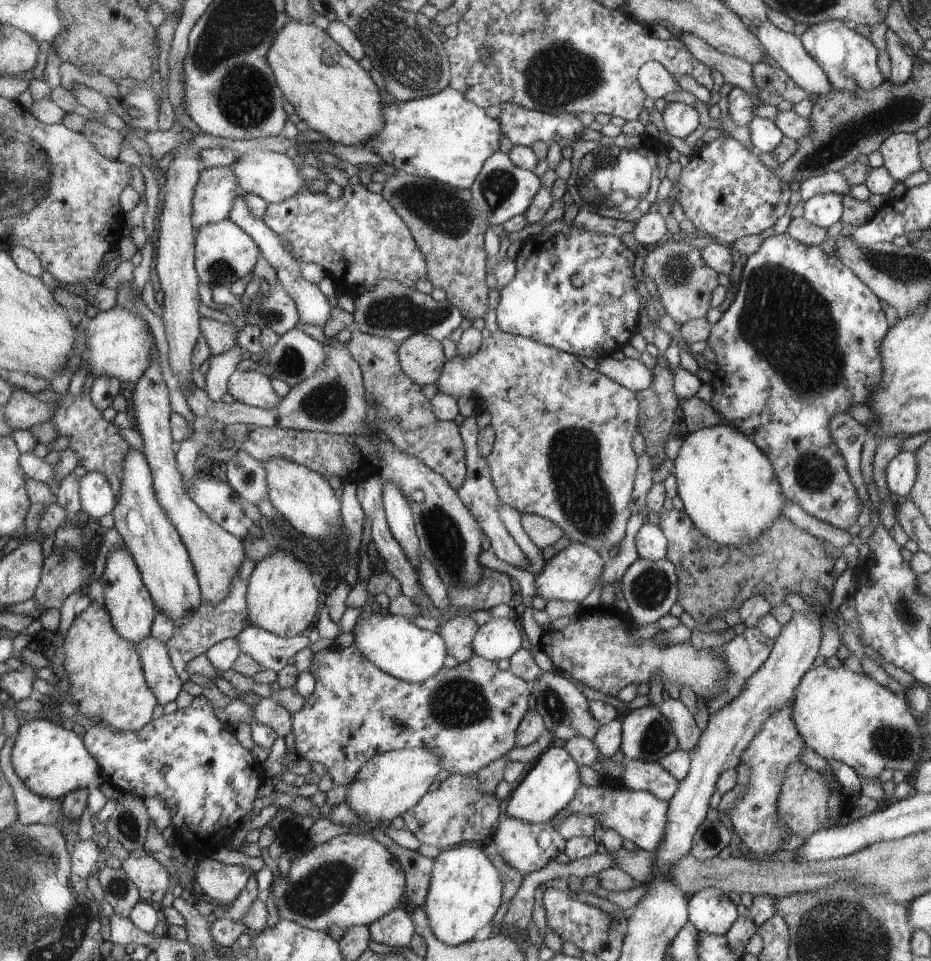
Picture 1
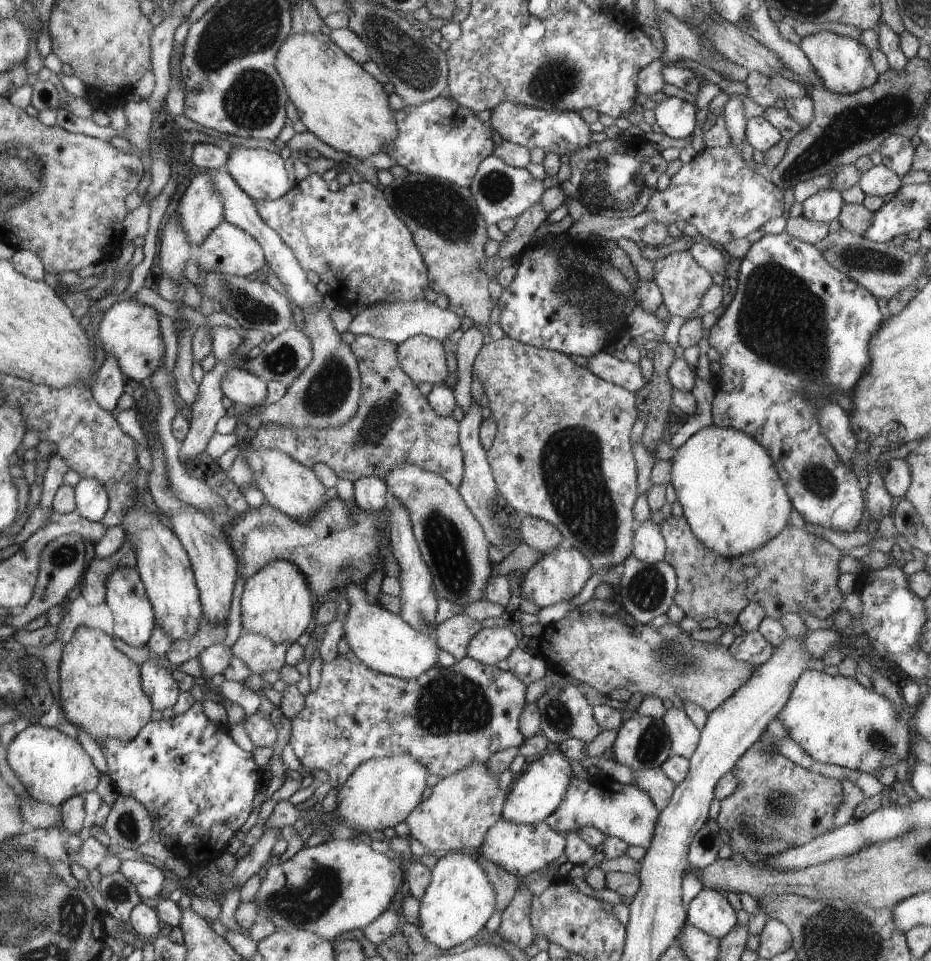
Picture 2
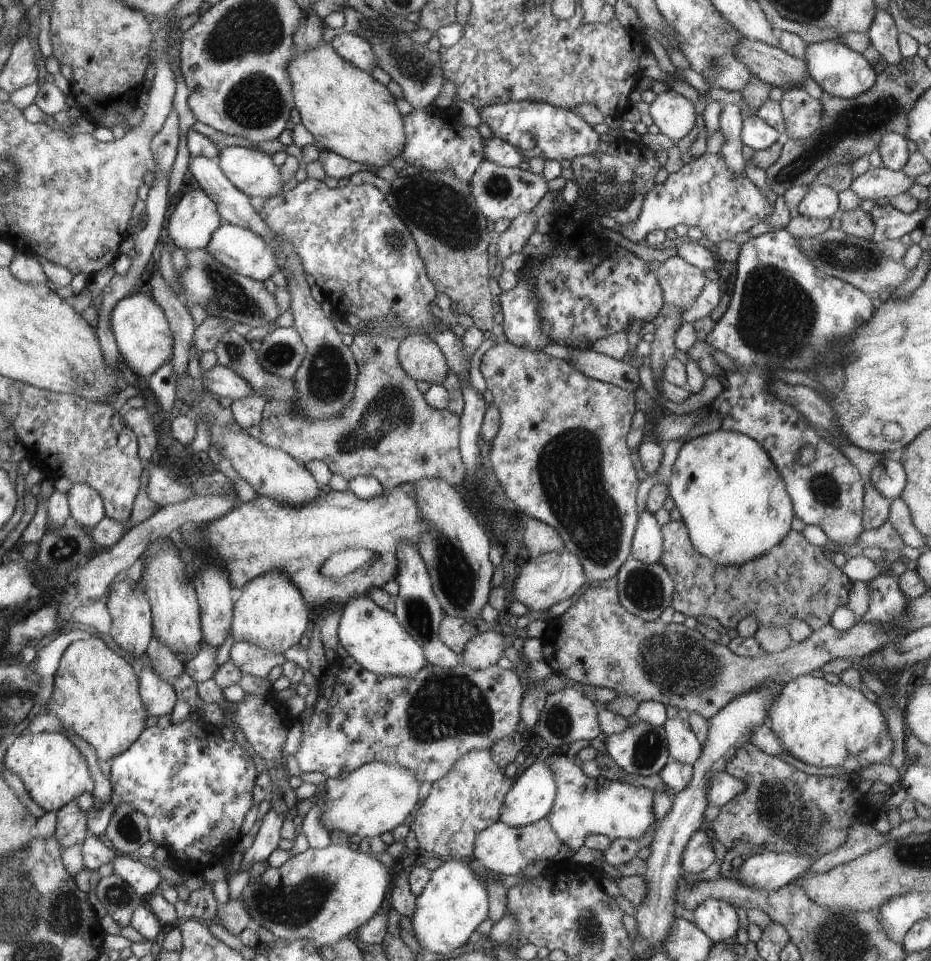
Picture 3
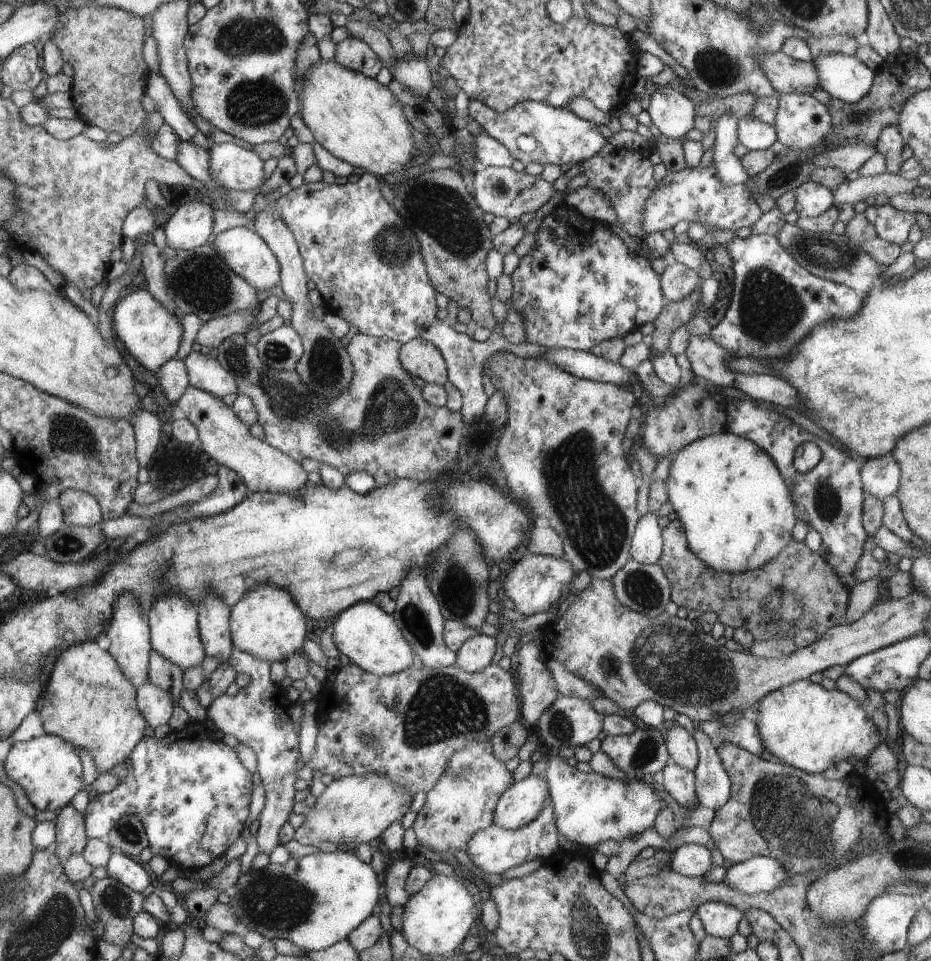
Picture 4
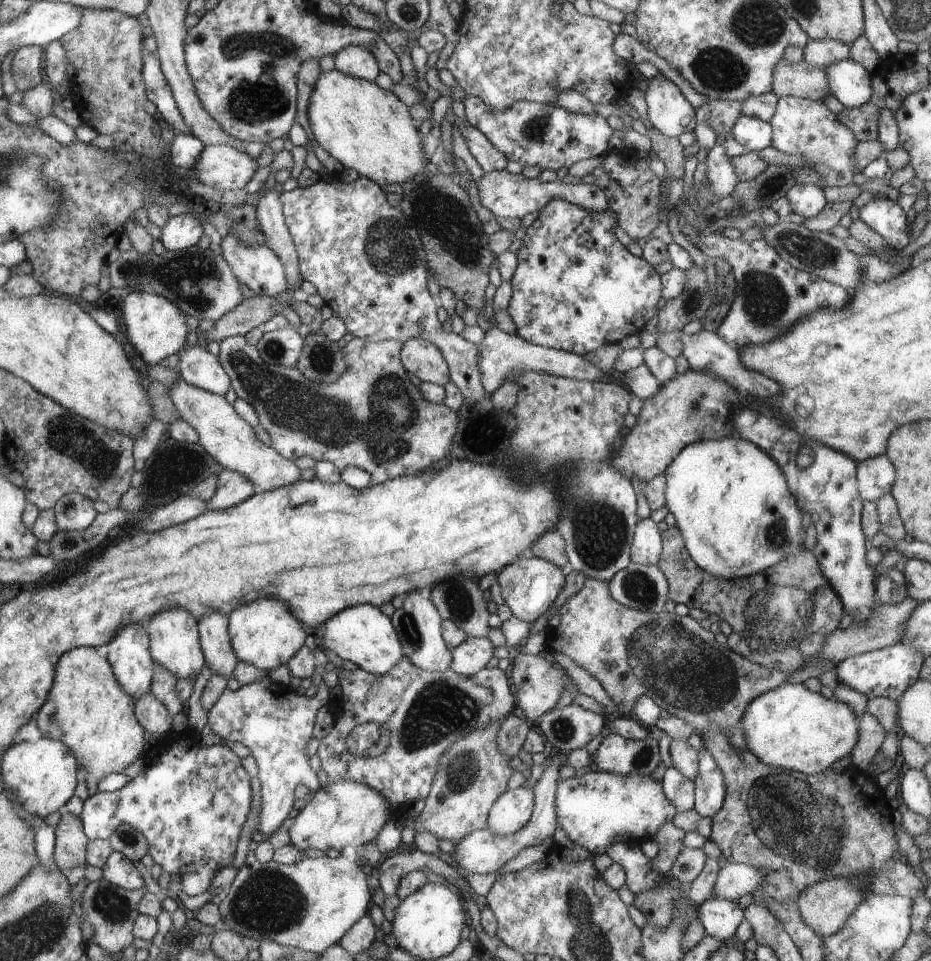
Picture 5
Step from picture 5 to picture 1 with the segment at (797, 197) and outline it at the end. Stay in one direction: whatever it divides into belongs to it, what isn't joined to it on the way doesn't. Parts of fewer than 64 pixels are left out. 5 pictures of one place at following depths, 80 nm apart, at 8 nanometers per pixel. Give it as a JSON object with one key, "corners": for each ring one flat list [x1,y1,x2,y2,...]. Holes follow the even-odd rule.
{"corners":[[824,194,812,196,803,202,803,218,815,226,827,229,841,221,843,214,842,195]]}

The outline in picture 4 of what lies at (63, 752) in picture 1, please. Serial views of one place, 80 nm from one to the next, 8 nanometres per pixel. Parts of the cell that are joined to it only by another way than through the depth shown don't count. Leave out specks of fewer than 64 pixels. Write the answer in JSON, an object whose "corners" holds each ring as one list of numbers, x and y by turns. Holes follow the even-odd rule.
{"corners":[[44,734,39,738,13,744,4,762,4,770,10,780,24,789,37,811,61,810,70,804,78,792,89,792,92,789,83,779,82,761,78,753,64,738]]}

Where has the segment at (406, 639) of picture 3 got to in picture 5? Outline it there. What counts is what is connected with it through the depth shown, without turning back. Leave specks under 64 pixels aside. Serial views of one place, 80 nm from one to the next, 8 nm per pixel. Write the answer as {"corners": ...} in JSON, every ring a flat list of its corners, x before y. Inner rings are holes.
{"corners":[[359,604,353,607,345,608,336,615,330,617,325,623,322,623,322,650,330,650,348,662,354,662,359,669,365,670,375,675,381,675,388,672,390,668,397,665,404,658,404,646,402,646,400,637,393,627,393,621,380,611,380,607,371,604]]}

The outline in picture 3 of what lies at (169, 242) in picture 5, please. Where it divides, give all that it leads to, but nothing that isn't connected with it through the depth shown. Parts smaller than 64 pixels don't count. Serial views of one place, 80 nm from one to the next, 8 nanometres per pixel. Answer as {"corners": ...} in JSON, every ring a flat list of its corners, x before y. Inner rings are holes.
{"corners":[[200,188,180,198,168,220,166,232,168,240,179,249,205,249,221,224,217,205]]}

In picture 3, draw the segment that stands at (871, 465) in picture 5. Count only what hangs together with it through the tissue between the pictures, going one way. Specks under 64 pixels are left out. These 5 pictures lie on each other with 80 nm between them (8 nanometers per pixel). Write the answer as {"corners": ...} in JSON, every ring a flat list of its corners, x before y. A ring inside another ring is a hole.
{"corners":[[890,456,883,457,878,465,871,471,870,480,872,486,884,494,886,498,894,500,902,496,906,486,906,470,901,462,892,460]]}

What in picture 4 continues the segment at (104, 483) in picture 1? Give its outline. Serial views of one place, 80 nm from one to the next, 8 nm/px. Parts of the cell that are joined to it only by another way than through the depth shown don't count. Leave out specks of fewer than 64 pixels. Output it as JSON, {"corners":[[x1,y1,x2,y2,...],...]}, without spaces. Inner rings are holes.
{"corners":[[70,488,57,500,64,512,64,523,69,526,90,527,102,523,105,518,100,502,88,492]]}

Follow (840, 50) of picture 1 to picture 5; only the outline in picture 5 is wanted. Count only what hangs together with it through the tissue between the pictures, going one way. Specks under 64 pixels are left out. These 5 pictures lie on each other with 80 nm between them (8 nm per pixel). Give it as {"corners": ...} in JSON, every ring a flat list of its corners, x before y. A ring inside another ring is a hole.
{"corners":[[847,59,824,68,829,79,830,93,846,109,860,109,873,96,872,75,860,64]]}

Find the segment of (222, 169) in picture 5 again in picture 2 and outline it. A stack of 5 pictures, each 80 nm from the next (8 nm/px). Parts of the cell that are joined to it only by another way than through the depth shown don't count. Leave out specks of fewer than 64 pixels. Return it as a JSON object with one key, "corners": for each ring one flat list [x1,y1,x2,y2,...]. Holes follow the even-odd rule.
{"corners":[[235,147,229,151,226,168,232,179,241,190,247,192,254,201,281,199,288,192,292,191,294,180,290,178,280,154,272,154,268,150,260,148,248,149]]}

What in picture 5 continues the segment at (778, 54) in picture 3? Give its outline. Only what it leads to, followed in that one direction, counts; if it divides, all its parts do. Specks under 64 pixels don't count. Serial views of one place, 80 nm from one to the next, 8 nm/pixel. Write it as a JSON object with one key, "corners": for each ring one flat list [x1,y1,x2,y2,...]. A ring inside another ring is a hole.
{"corners":[[784,58,775,69,772,92,779,98,792,96,810,101,822,101,831,94,824,69,805,61,789,64]]}

